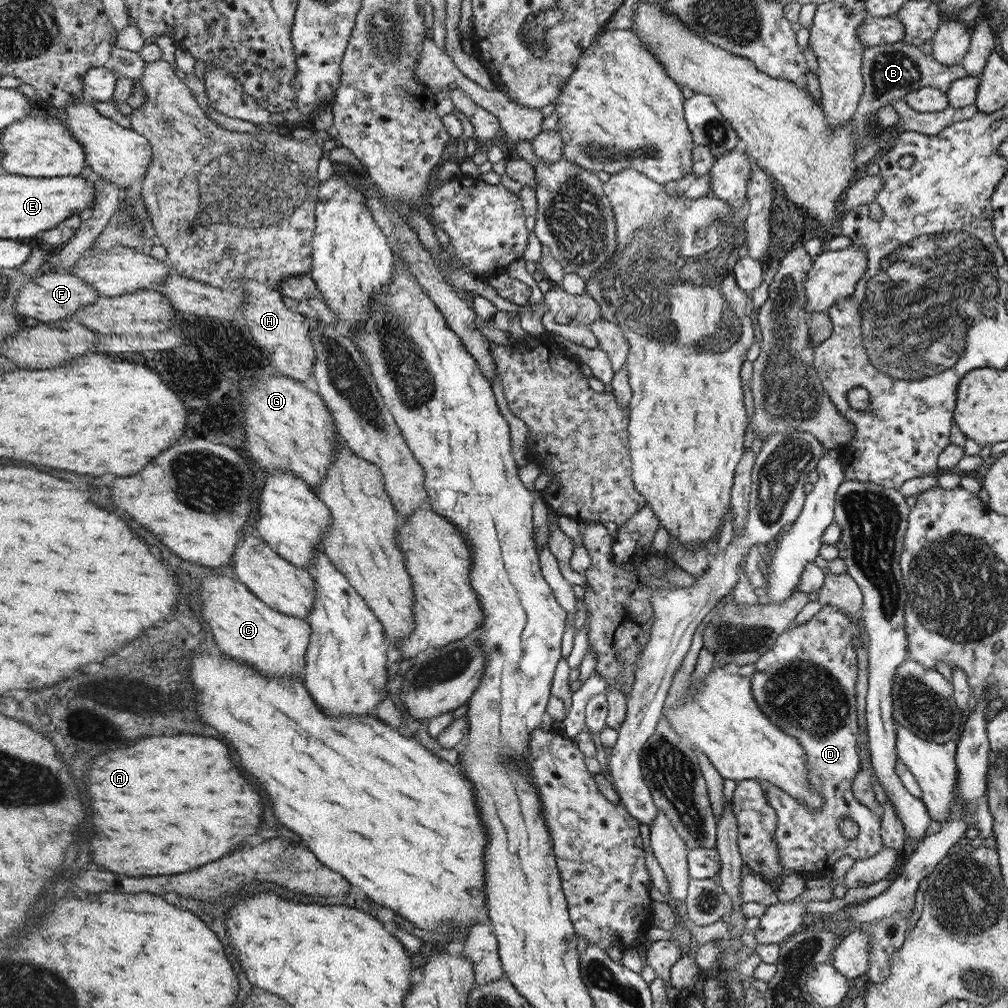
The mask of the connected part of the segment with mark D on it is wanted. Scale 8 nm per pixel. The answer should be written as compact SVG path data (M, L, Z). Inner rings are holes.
M834 605L824 606L816 615L814 615L807 622L796 625L791 629L786 629L780 637L777 638L776 644L769 650L764 656L760 657L756 662L756 672L750 677L752 679L753 697L761 707L769 719L775 723L776 726L782 727L788 734L791 734L794 738L797 738L799 745L804 747L807 758L809 759L809 781L810 786L814 790L820 791L820 794L824 796L825 805L822 809L814 809L806 807L806 804L802 804L801 800L794 799L794 796L787 794L782 788L776 787L772 782L769 782L768 788L765 792L766 799L769 800L770 806L777 812L777 833L774 834L774 838L777 840L778 854L781 856L781 866L785 868L786 873L803 873L812 872L813 874L821 874L821 876L831 876L834 872L834 864L845 856L850 856L854 860L867 860L874 857L876 854L882 851L882 835L881 835L881 818L874 814L873 810L870 810L864 804L856 798L853 792L853 778L860 772L862 762L858 750L856 750L856 742L858 742L858 718L856 718L856 692L854 692L854 686L856 686L856 678L858 678L858 656L856 656L856 650L852 644L852 640L858 642L860 638L861 628L865 629L865 622L862 620L862 614L860 612L860 619L857 620L857 624L847 615L842 609L835 607ZM850 817L856 825L859 827L858 837L854 840L846 840L840 832L840 819Z

